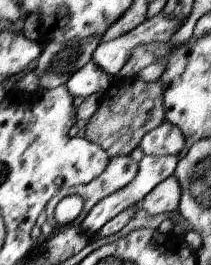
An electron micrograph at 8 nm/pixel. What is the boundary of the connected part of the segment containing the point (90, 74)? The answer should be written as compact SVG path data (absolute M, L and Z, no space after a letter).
M93 60L86 62L78 72L74 72L65 87L72 96L86 98L94 94L102 94L109 88L109 76Z

